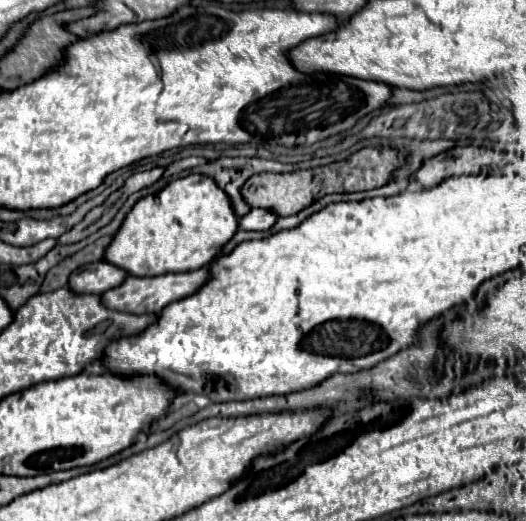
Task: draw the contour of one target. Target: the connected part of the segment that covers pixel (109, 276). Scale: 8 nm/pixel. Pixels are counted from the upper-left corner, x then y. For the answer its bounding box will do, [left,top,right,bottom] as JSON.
[68,262,128,294]

